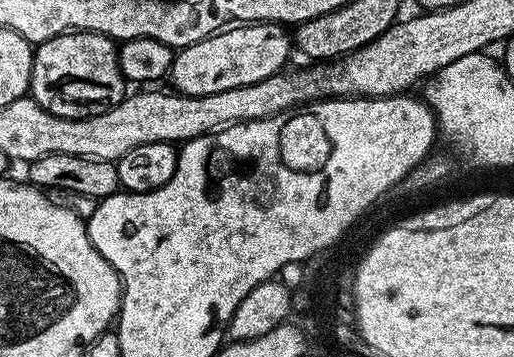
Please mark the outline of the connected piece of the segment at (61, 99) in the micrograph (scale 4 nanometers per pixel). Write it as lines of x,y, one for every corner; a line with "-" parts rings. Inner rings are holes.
66,31
34,47
29,94
48,113
65,119
88,119
116,106
127,94
115,40
91,31

